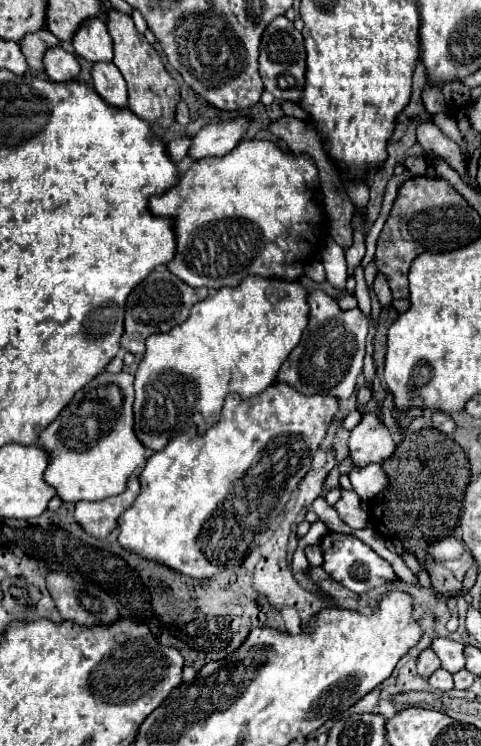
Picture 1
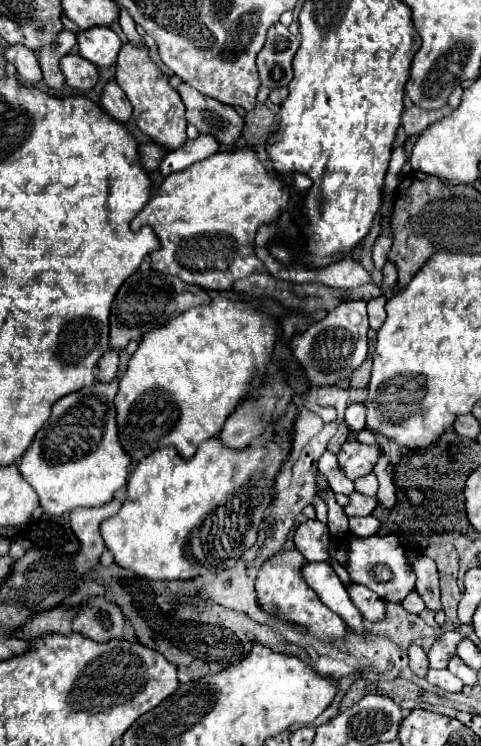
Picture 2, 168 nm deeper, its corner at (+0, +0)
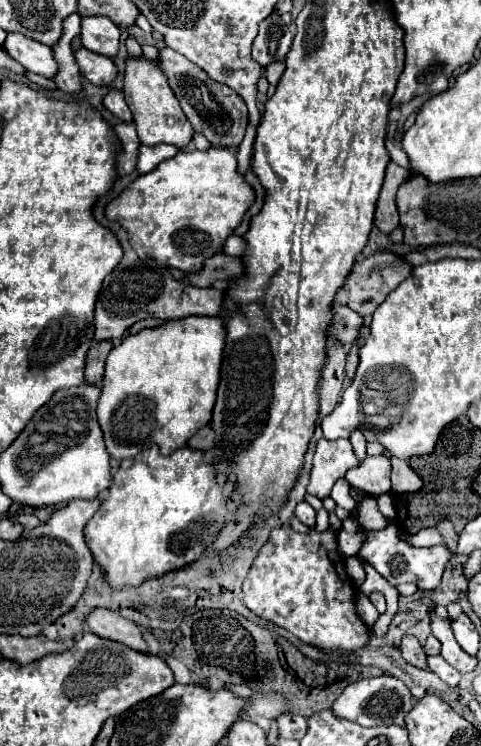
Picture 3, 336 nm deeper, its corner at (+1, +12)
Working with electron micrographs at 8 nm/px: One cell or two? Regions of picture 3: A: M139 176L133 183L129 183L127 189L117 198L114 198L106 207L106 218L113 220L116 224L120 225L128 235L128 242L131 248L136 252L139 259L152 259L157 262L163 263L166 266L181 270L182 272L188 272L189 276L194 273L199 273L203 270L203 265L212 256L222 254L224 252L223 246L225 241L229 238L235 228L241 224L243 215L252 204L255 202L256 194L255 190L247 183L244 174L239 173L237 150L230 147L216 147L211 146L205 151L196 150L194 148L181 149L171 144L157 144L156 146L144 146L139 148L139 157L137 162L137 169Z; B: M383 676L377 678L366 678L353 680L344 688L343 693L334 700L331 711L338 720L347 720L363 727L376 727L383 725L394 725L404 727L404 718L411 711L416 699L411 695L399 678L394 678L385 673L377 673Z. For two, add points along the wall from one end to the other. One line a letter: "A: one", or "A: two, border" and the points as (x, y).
A: two, border (181, 149), (171, 157), (161, 161), (147, 173), (141, 175)
B: one

